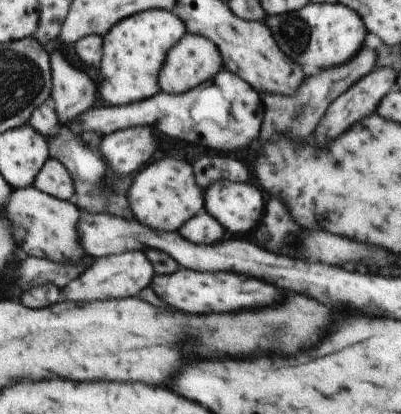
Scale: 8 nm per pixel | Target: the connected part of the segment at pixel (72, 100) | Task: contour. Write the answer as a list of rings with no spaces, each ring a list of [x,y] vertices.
[[[58,49],[51,54],[53,101],[52,107],[59,121],[68,125],[68,121],[83,113],[99,99],[98,85],[93,81],[91,70],[76,67],[67,56]]]

